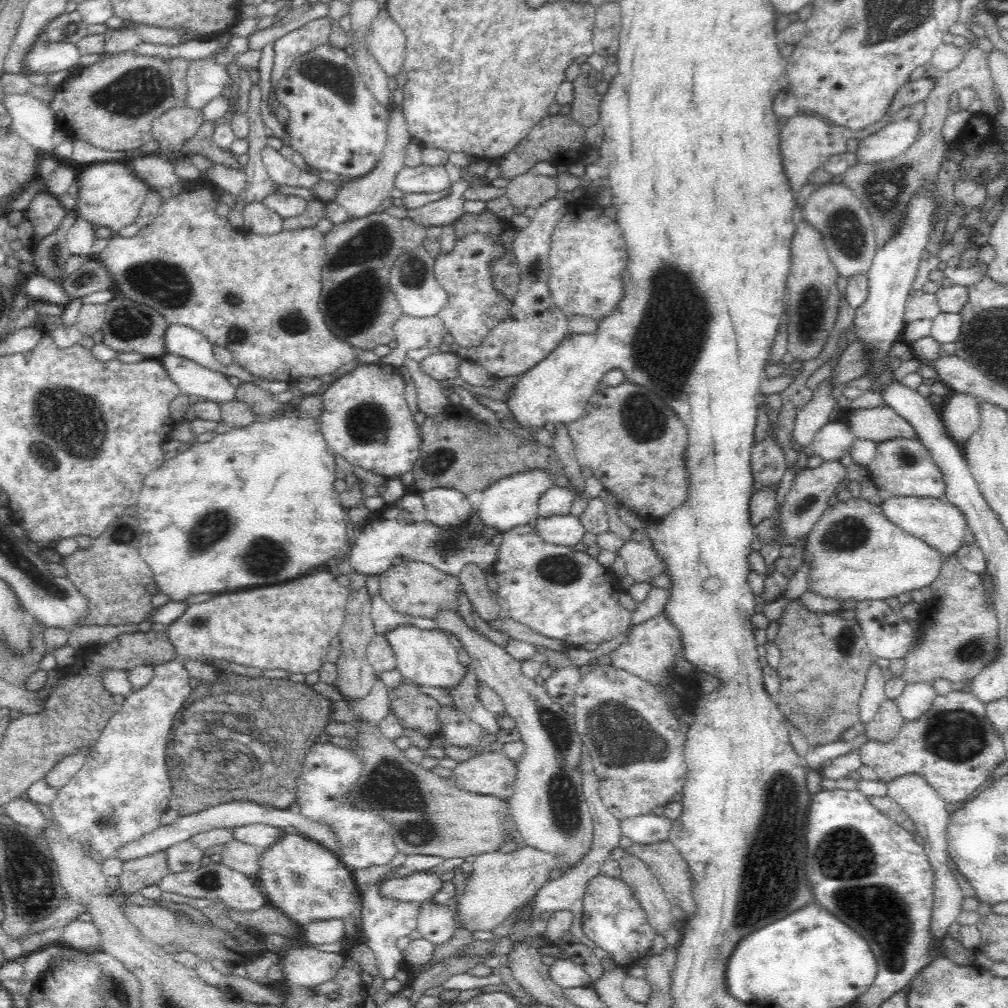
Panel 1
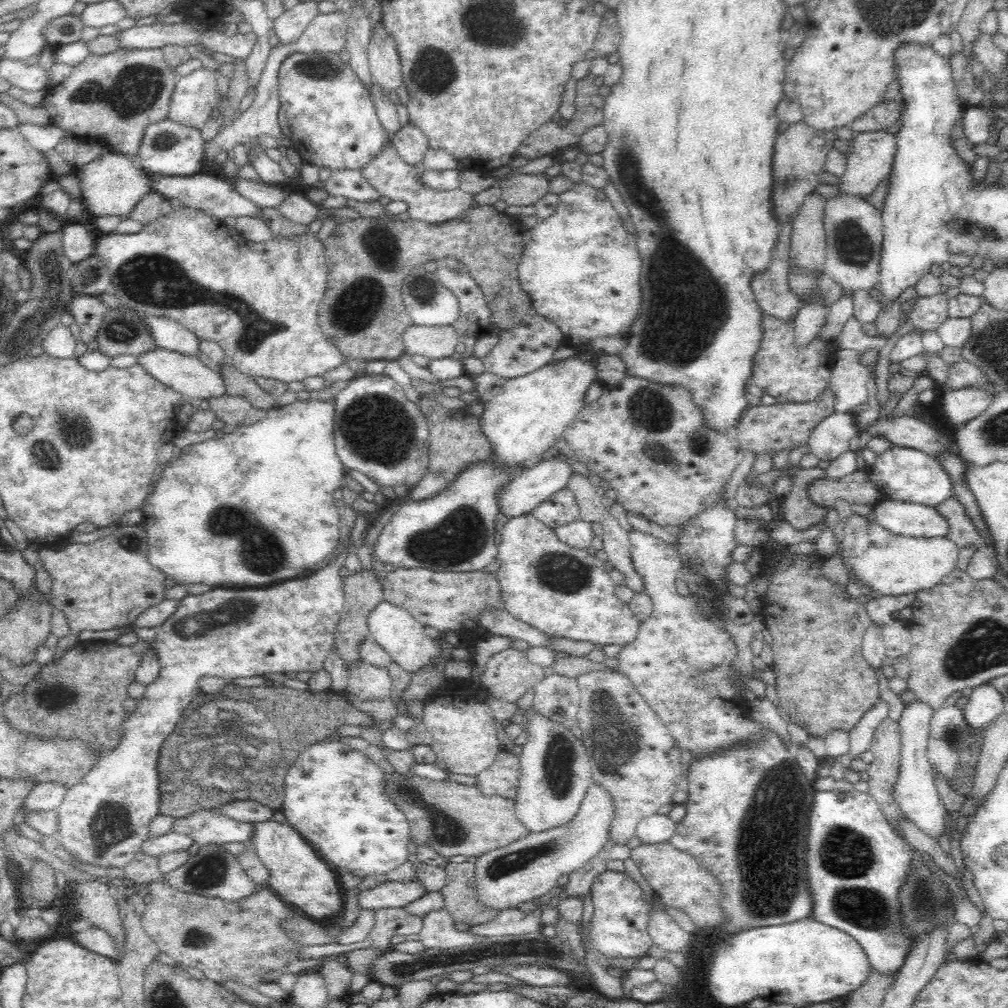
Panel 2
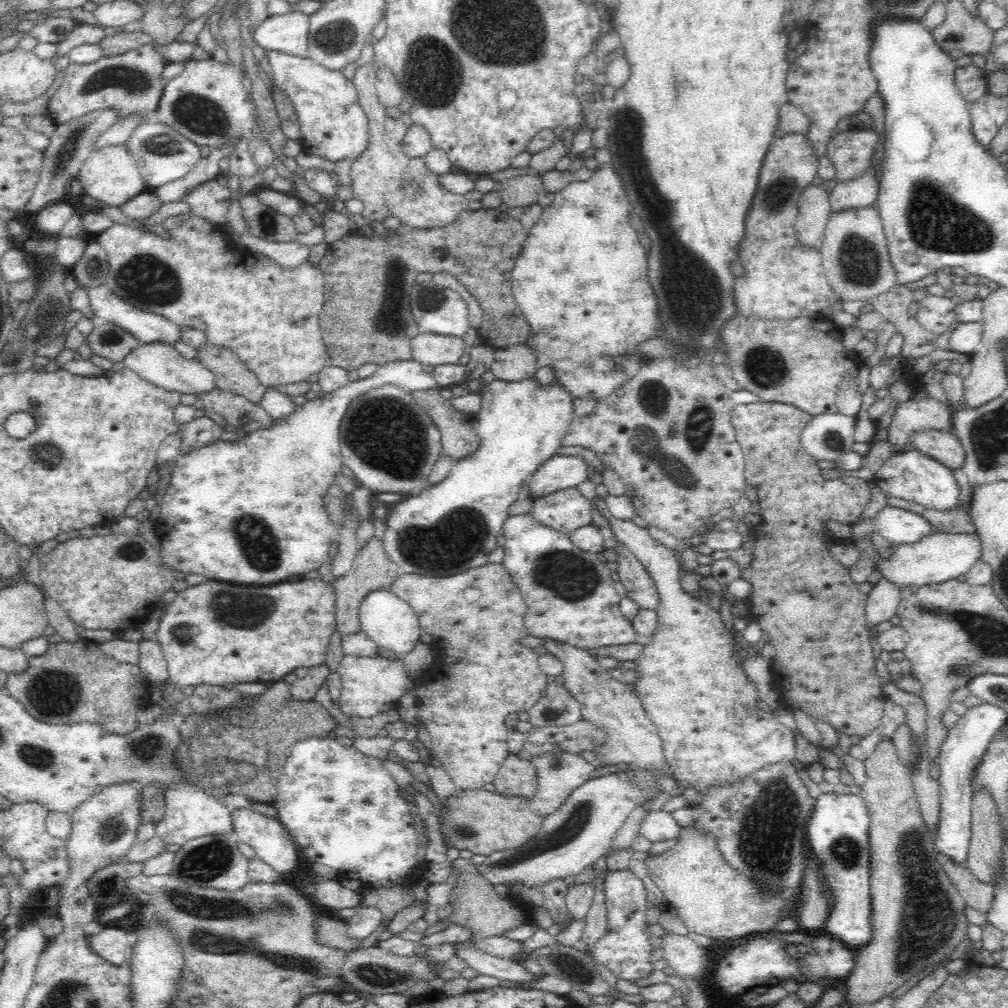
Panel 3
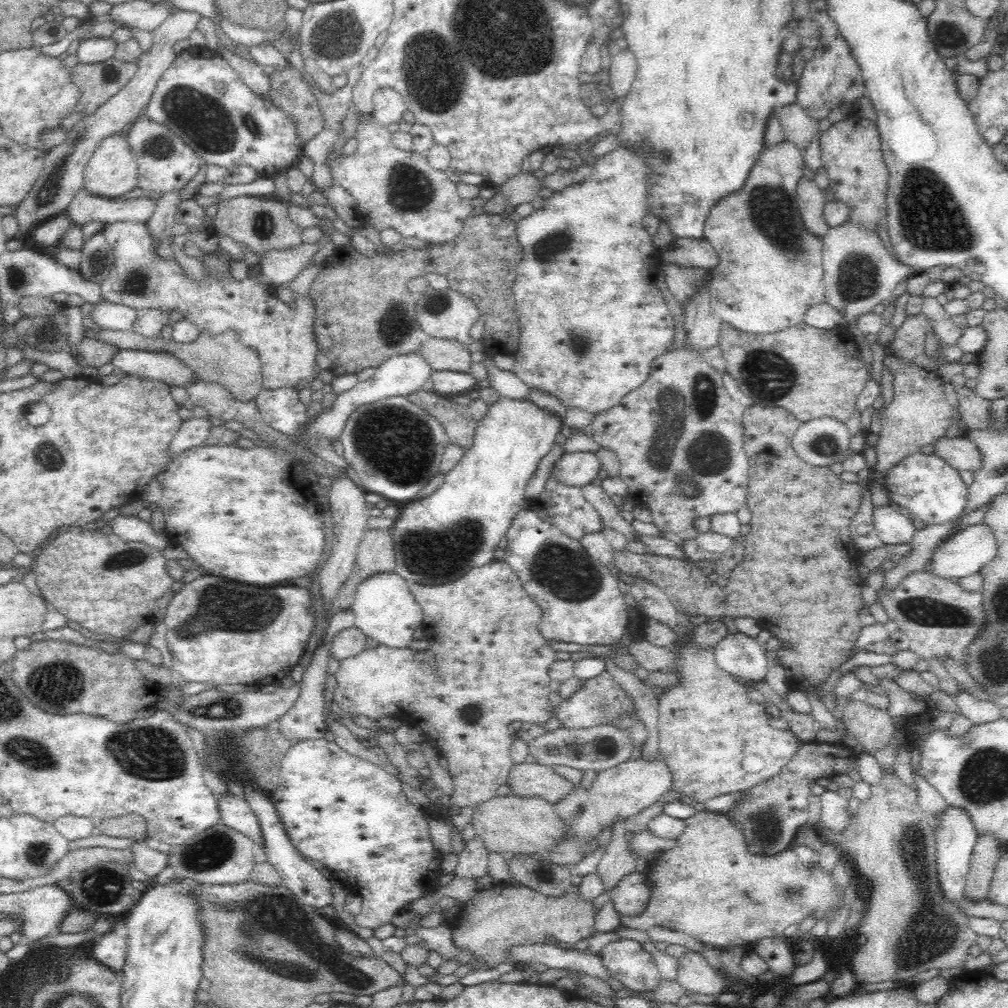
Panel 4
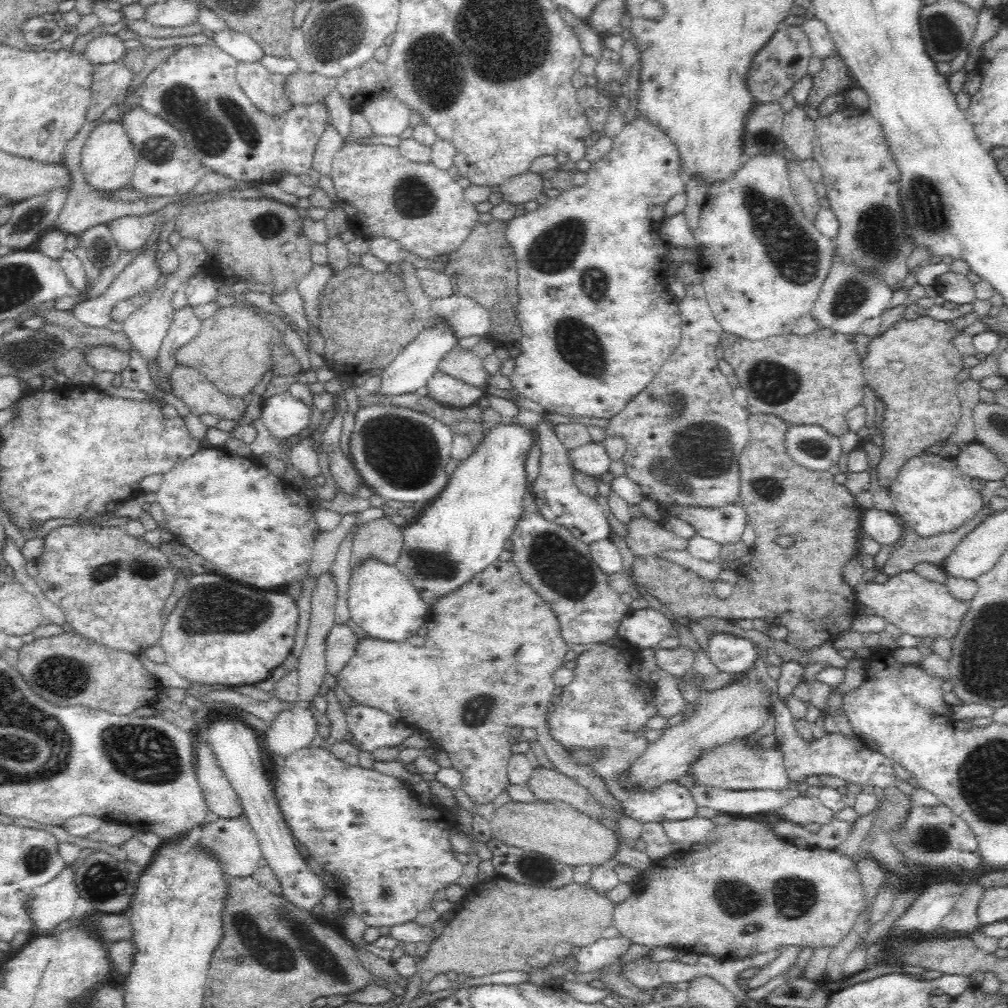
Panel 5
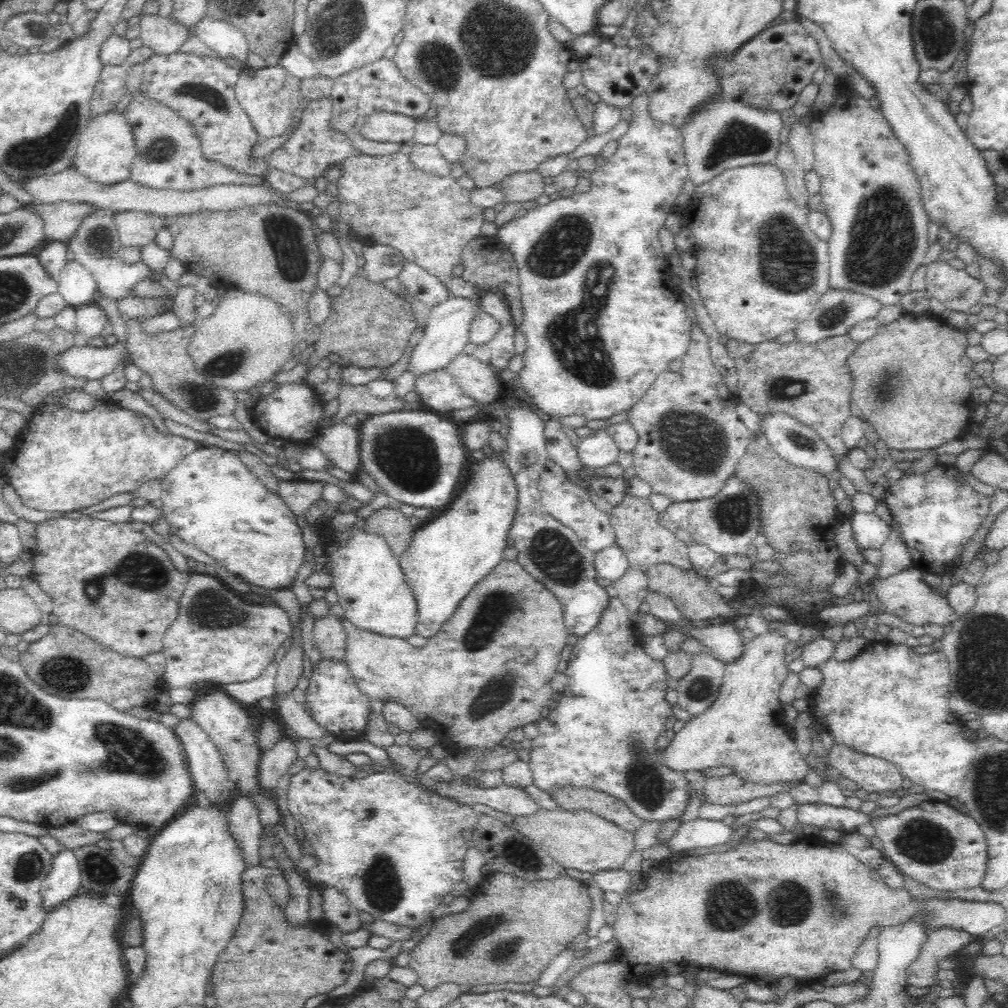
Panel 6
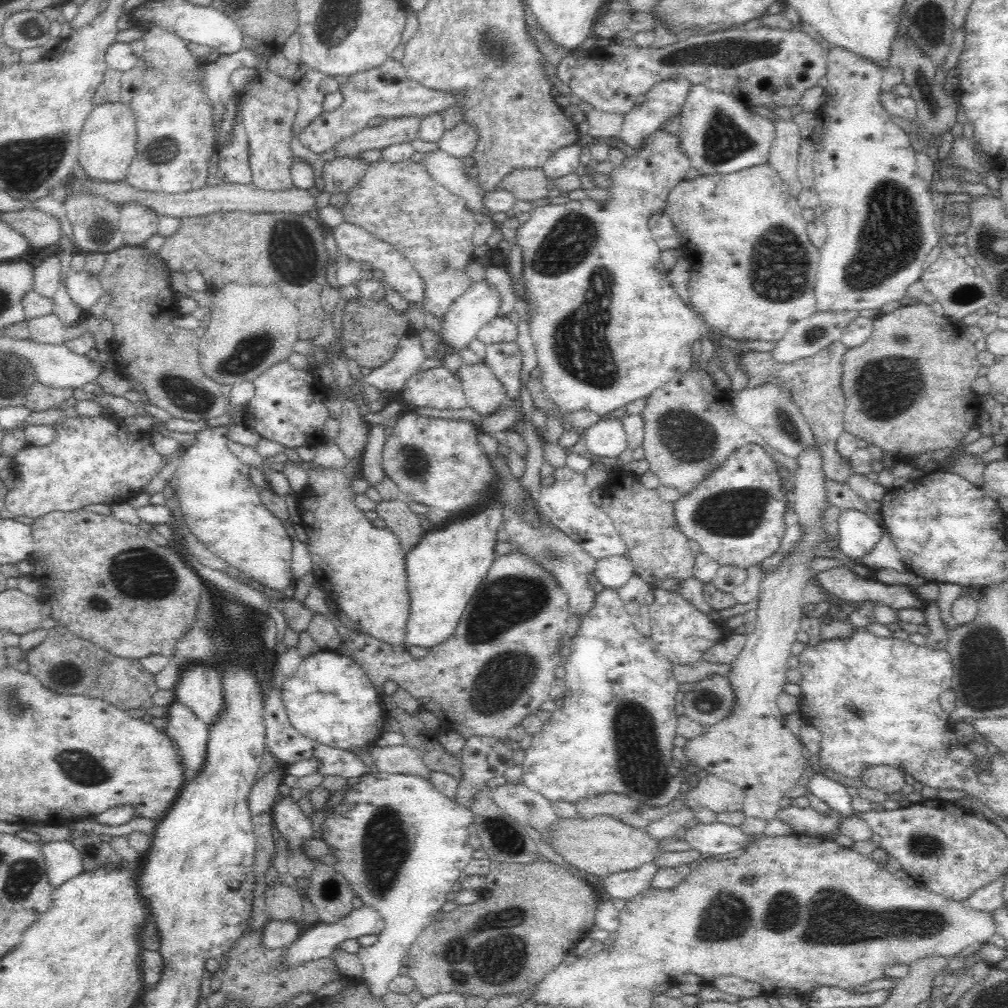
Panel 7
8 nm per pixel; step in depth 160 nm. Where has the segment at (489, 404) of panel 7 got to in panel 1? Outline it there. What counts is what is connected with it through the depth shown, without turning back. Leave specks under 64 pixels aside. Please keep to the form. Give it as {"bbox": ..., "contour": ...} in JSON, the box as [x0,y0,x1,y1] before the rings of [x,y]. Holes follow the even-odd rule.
{"bbox":[381,315,448,368],"contour":[[[402,315],[394,323],[396,348],[392,349],[385,358],[381,358],[381,365],[392,365],[399,368],[403,365],[408,350],[414,348],[427,348],[437,351],[444,343],[444,337],[448,334],[445,324],[439,315],[418,318]]]}

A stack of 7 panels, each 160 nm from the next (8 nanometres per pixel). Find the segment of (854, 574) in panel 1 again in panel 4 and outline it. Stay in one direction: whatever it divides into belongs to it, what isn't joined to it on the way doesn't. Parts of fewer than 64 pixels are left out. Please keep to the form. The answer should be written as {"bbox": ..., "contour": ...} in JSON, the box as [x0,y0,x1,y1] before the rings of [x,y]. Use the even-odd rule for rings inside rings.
{"bbox":[930,523,998,580],"contour":[[[984,523],[973,524],[959,533],[942,540],[934,549],[932,564],[930,568],[932,573],[943,579],[957,580],[972,574],[980,573],[980,570],[996,558],[998,552],[997,540],[993,530]]]}

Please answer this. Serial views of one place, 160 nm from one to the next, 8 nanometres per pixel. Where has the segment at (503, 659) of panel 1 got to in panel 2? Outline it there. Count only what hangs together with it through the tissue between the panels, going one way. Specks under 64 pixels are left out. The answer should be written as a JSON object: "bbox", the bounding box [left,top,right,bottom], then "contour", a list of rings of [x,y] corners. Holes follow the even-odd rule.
{"bbox":[515,709,593,833],"contour":[[[534,709],[524,713],[524,716],[528,716],[530,722],[524,728],[527,741],[519,756],[521,773],[515,798],[515,815],[532,833],[570,822],[578,812],[578,806],[593,778],[586,747],[572,734],[570,725],[544,719]]]}

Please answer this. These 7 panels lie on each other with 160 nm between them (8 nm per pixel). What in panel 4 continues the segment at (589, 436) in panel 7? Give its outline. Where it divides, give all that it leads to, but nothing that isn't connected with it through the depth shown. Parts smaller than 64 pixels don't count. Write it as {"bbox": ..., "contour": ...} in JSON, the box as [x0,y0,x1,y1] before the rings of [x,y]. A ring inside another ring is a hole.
{"bbox":[552,452,602,487],"contour":[[[594,452],[565,453],[554,464],[552,473],[560,479],[560,482],[582,487],[592,483],[602,470],[602,464],[598,454]]]}

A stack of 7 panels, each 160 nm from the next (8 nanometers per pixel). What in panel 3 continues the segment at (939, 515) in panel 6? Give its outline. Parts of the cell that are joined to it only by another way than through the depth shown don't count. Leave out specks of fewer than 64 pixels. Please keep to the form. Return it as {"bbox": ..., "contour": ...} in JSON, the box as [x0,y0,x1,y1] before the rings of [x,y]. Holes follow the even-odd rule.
{"bbox":[872,450,960,511],"contour":[[[918,450],[893,455],[873,477],[872,482],[880,487],[888,498],[904,499],[936,511],[949,511],[960,504],[960,487],[953,471]]]}

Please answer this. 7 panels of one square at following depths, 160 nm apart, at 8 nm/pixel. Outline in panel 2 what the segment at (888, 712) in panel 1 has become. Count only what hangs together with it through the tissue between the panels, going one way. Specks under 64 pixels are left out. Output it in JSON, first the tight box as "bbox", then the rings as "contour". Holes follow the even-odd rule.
{"bbox":[863,717,907,839],"contour":[[[890,717],[884,719],[878,725],[876,732],[874,733],[869,751],[873,754],[873,760],[868,763],[868,766],[863,773],[863,777],[866,778],[866,783],[868,783],[867,793],[876,800],[878,807],[880,807],[880,811],[882,811],[882,815],[886,817],[888,825],[896,831],[896,835],[902,839],[906,839],[899,822],[902,819],[907,819],[907,817],[905,816],[904,811],[899,808],[899,804],[896,802],[893,795],[894,785],[901,765],[901,736],[899,723],[892,721]]]}

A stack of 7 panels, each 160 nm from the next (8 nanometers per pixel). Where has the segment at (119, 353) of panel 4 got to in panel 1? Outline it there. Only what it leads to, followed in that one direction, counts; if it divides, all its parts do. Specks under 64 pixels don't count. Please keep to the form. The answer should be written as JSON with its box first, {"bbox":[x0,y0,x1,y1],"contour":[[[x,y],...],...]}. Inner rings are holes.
{"bbox":[157,352,235,403],"contour":[[[166,352],[157,358],[168,377],[185,395],[194,394],[217,403],[235,399],[235,388],[221,373],[196,364],[193,360]]]}

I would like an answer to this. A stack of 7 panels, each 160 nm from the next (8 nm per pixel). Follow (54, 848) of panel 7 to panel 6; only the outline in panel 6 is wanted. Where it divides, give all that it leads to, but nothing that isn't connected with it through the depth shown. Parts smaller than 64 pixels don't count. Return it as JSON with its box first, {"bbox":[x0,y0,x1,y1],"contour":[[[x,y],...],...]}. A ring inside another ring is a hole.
{"bbox":[40,847,82,912],"contour":[[[60,847],[52,856],[52,868],[40,887],[44,911],[51,912],[64,901],[72,899],[78,890],[82,890],[81,878],[79,862],[73,849]]]}

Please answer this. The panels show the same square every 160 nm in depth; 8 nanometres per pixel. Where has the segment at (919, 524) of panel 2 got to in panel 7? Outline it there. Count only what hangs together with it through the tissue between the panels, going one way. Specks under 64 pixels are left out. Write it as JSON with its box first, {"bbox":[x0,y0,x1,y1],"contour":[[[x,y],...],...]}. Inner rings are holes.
{"bbox":[838,510,882,560],"contour":[[[858,510],[841,511],[838,519],[838,552],[854,560],[862,558],[874,548],[874,544],[880,540],[882,529],[878,525],[878,520],[870,519],[866,514]]]}

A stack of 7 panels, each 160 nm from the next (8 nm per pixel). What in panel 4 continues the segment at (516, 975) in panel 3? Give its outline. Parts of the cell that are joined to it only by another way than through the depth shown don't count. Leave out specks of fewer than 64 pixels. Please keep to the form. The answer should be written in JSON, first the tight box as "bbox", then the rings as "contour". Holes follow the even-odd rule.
{"bbox":[416,924,477,965],"contour":[[[418,924],[416,937],[428,944],[429,948],[435,950],[447,960],[454,960],[461,965],[476,965],[477,961],[470,952],[459,950],[452,941],[452,930],[449,924],[426,928]]]}

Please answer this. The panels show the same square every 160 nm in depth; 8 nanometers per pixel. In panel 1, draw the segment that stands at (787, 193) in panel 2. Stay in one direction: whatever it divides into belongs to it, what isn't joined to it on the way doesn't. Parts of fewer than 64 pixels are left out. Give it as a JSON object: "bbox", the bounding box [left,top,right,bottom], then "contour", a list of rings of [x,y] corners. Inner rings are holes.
{"bbox":[779,114,862,192],"contour":[[[806,114],[790,117],[781,127],[779,141],[782,167],[792,192],[800,192],[801,188],[809,182],[810,174],[817,168],[822,168],[829,156],[838,153],[847,154],[846,138],[854,138],[854,136],[862,136],[862,134],[846,127],[831,126],[820,117],[810,117]]]}

